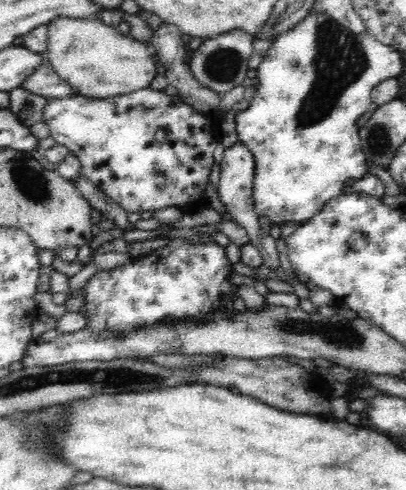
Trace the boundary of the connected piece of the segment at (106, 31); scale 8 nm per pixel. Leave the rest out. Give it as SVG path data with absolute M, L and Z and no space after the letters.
M58 16L47 25L48 46L45 58L53 71L66 80L76 94L88 98L108 98L130 94L150 86L157 75L156 58L151 47L106 26L100 18L63 18Z

